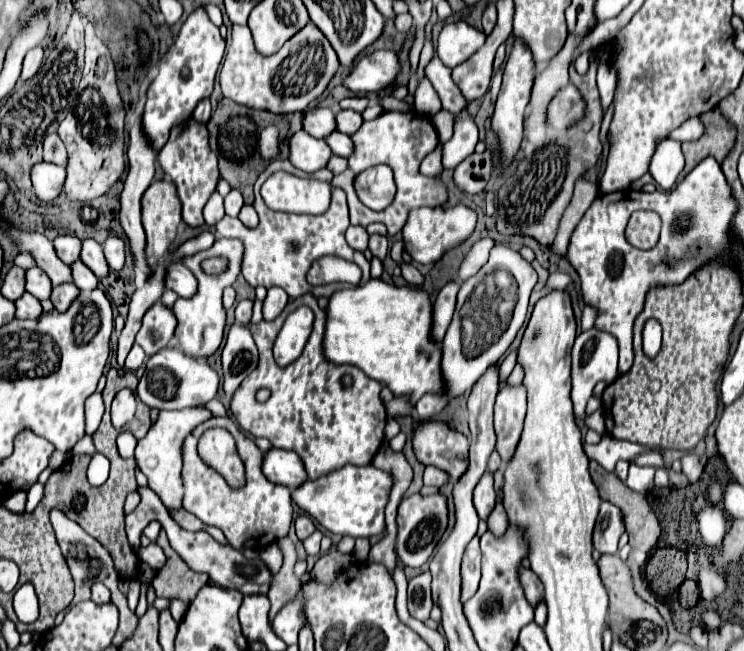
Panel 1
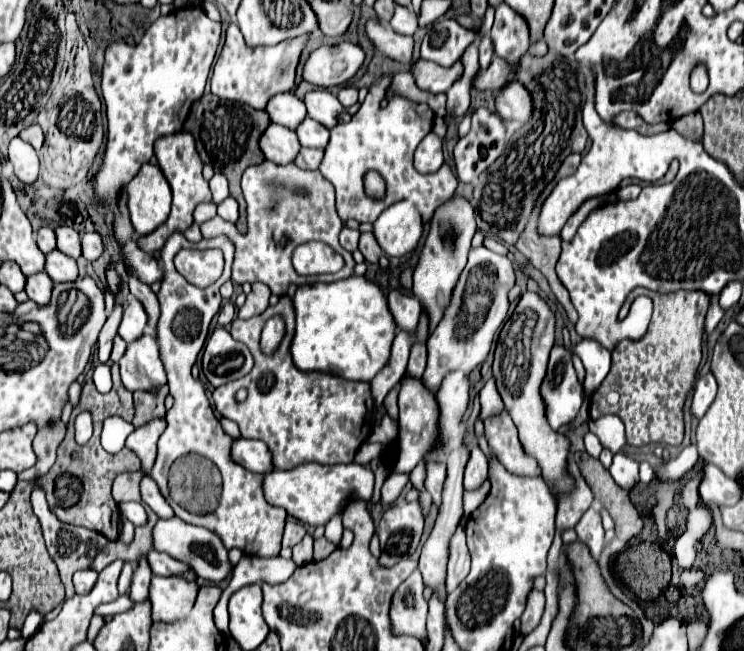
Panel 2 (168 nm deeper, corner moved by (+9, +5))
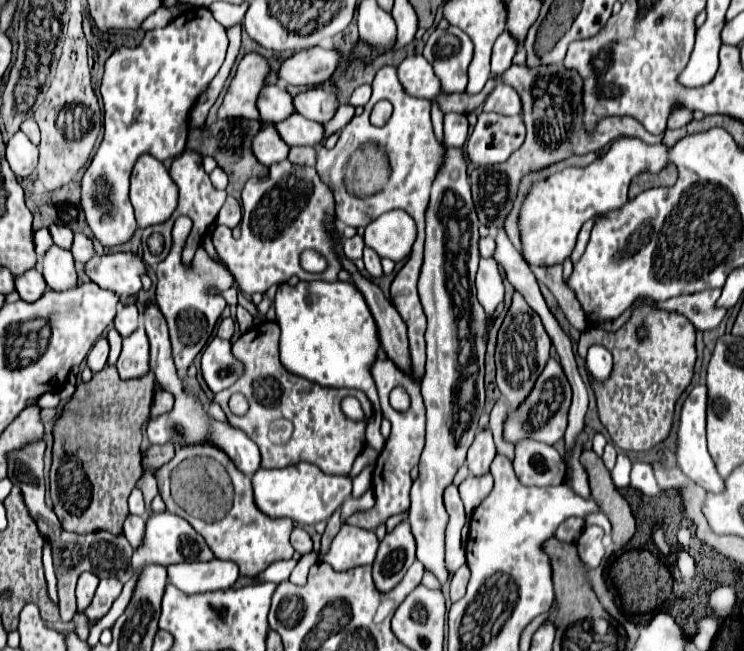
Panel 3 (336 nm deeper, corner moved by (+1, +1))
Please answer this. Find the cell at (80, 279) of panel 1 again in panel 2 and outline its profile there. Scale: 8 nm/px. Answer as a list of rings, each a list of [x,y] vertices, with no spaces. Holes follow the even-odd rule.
[[[51,251],[47,255],[47,263],[45,263],[45,271],[47,275],[53,279],[53,283],[63,283],[63,281],[73,281],[79,277],[79,271],[77,271],[77,263],[67,257],[65,253],[61,251]]]

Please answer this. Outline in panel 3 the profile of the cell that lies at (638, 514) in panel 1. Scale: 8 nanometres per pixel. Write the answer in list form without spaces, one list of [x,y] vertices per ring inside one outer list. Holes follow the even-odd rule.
[[[583,449],[581,463],[589,475],[591,499],[599,505],[599,509],[611,521],[613,543],[617,547],[623,547],[635,533],[635,517],[629,509],[629,503],[615,489],[615,485],[609,477],[609,471],[605,469],[601,457],[597,457],[591,449]]]

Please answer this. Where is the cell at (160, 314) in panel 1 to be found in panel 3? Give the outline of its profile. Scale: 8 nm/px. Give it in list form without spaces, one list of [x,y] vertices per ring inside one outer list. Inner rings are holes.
[[[123,305],[123,307],[119,307],[119,311],[115,315],[115,329],[123,337],[131,335],[137,329],[137,317],[139,317],[139,313],[137,313],[135,305]]]

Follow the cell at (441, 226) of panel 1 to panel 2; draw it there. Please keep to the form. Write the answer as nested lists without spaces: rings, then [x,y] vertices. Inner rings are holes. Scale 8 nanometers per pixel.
[[[399,201],[385,209],[373,227],[381,249],[391,257],[409,255],[423,237],[423,219],[409,201]]]

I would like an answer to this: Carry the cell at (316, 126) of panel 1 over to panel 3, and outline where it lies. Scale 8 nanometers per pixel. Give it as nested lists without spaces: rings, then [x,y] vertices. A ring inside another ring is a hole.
[[[269,85],[261,89],[261,95],[257,97],[257,111],[263,121],[277,123],[287,119],[295,109],[291,103],[291,95],[285,89],[277,85]]]

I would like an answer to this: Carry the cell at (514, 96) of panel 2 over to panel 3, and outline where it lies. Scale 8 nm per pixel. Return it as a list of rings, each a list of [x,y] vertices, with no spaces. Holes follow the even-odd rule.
[[[497,83],[495,89],[487,95],[483,111],[493,111],[499,115],[519,115],[521,113],[521,101],[513,87],[507,83]]]

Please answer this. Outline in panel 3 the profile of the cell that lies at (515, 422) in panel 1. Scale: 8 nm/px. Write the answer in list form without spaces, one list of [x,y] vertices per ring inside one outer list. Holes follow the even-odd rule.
[[[525,439],[515,449],[515,473],[523,485],[561,485],[565,481],[565,463],[555,447]]]

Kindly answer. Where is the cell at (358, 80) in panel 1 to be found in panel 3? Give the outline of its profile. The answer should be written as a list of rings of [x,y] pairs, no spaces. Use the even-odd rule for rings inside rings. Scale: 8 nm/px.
[[[313,47],[307,51],[297,51],[285,61],[281,61],[277,77],[287,85],[315,87],[331,79],[333,69],[337,65],[339,65],[339,53],[335,49]]]

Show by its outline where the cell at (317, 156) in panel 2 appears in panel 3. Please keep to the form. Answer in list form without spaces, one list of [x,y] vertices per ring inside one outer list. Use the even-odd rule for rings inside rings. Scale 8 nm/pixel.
[[[291,147],[287,159],[295,165],[309,165],[313,167],[317,161],[317,151],[313,147]]]

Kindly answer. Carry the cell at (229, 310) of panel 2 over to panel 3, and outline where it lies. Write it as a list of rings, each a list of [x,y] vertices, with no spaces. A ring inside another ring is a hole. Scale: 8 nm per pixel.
[[[229,317],[223,319],[223,321],[219,323],[219,327],[217,327],[217,337],[219,337],[219,339],[231,339],[233,333],[235,333],[235,321],[229,319]]]

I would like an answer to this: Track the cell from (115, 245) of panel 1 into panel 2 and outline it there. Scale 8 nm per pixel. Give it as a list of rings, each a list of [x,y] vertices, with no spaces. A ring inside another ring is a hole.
[[[97,231],[85,233],[81,237],[81,247],[83,247],[83,257],[89,259],[89,261],[95,261],[103,255],[103,239]]]

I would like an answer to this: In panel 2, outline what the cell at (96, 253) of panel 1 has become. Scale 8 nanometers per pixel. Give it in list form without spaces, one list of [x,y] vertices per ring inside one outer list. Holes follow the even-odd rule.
[[[57,227],[57,249],[73,259],[81,257],[81,237],[73,227]]]

